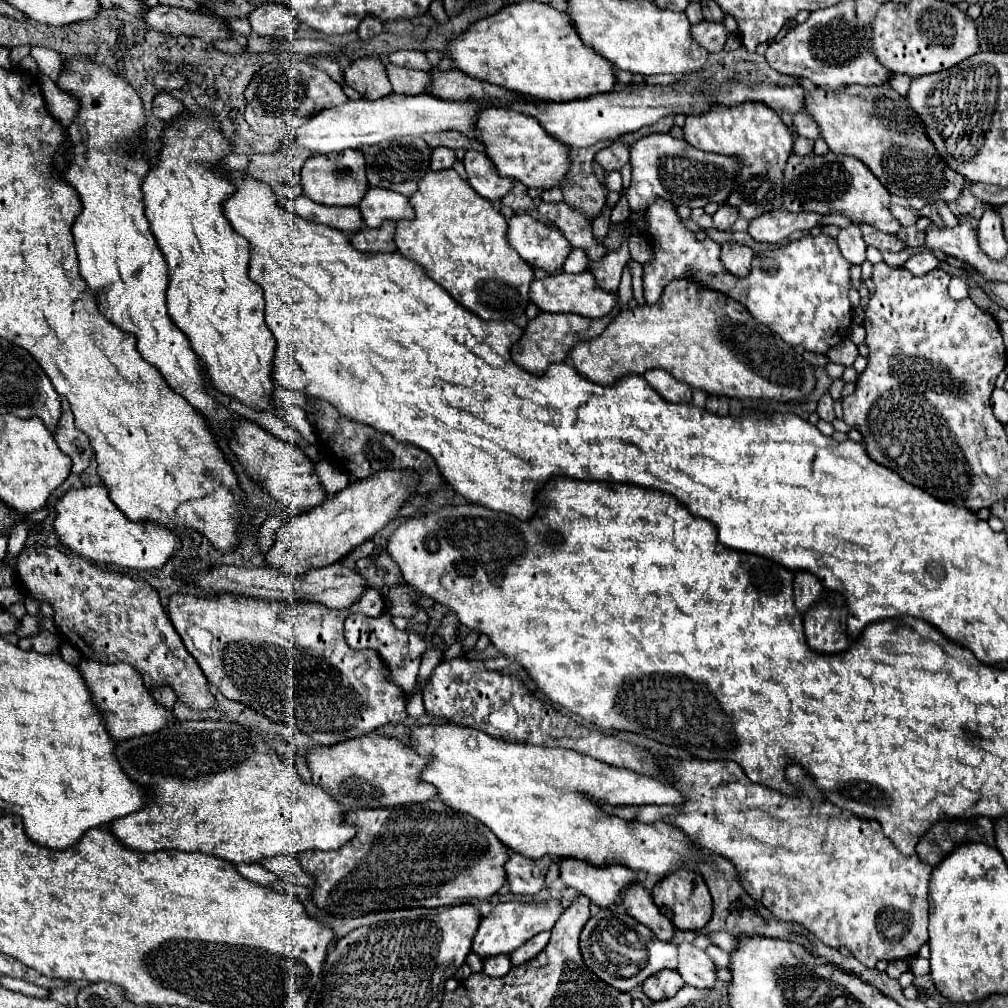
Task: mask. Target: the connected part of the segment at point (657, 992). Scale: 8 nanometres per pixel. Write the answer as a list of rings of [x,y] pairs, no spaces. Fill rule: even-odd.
[[[659,971],[643,983],[643,993],[651,1001],[655,1001],[655,999],[661,1001],[661,999],[673,997],[681,987],[683,987],[683,979],[679,977],[677,971]]]

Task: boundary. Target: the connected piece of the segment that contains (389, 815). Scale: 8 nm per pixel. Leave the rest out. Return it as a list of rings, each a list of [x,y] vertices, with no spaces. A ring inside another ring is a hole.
[[[439,799],[415,803],[413,813],[411,805],[355,809],[343,815],[343,823],[357,829],[347,845],[337,851],[297,855],[301,867],[313,877],[313,903],[335,917],[355,919],[403,907],[489,899],[505,883],[503,865],[509,849],[471,815],[455,813]]]

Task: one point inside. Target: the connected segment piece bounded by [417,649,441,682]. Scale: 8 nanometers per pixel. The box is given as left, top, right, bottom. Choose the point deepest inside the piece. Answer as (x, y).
(430, 659)

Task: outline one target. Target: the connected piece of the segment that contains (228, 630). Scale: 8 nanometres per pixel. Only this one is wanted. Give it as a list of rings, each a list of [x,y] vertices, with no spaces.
[[[367,587],[361,599],[355,601],[349,609],[329,609],[313,601],[289,605],[283,601],[267,603],[235,595],[197,597],[175,593],[169,597],[167,613],[173,627],[181,635],[183,645],[195,657],[209,683],[223,697],[241,701],[273,721],[297,727],[317,745],[335,745],[339,741],[367,735],[381,725],[402,723],[407,718],[405,693],[385,679],[379,655],[371,649],[351,649],[343,635],[343,621],[351,613],[377,617],[379,607],[385,607],[381,593],[373,587]]]

